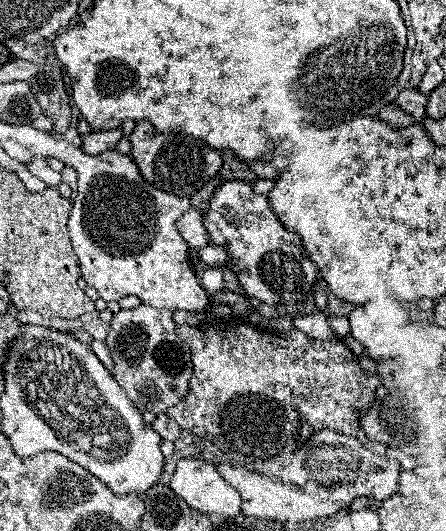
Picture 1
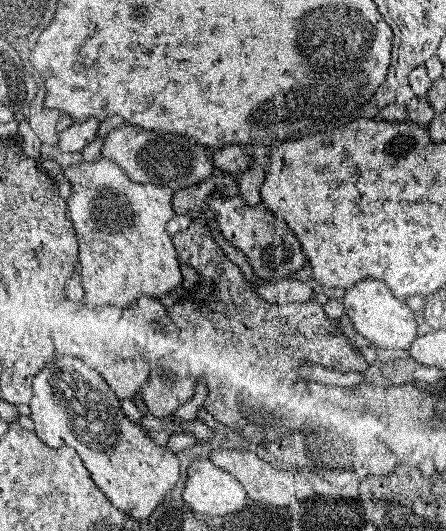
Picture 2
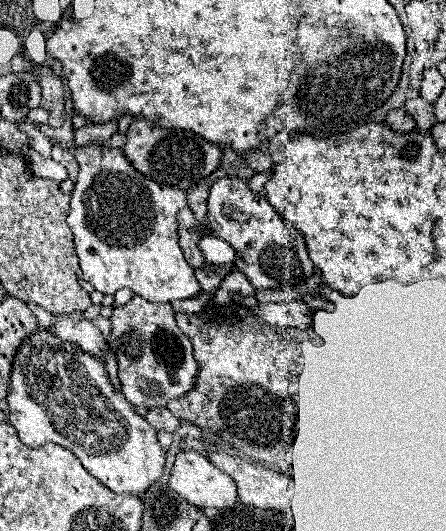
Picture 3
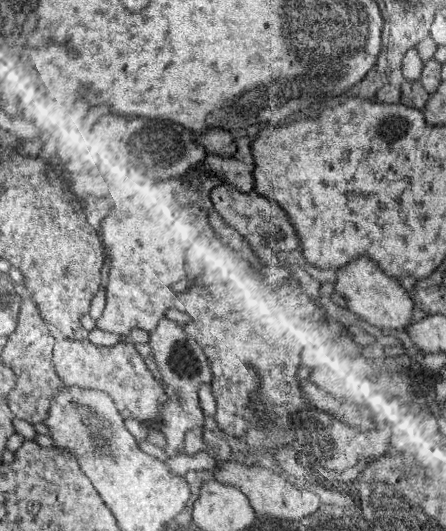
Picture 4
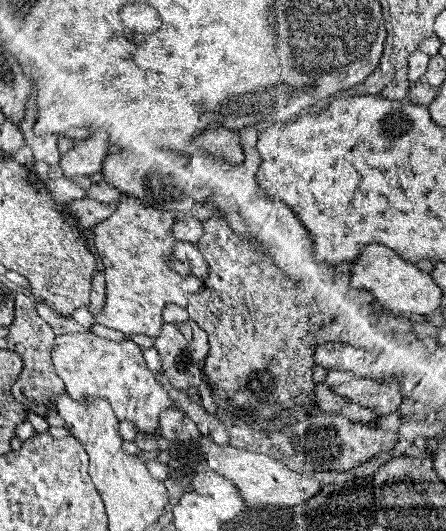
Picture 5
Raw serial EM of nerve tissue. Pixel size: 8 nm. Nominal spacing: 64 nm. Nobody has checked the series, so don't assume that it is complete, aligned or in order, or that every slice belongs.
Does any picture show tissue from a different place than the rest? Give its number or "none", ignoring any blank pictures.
none

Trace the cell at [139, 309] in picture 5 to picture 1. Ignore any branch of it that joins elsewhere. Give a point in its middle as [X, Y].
[125, 232]

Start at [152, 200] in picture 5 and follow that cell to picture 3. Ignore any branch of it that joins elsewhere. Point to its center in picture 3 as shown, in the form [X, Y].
[178, 159]

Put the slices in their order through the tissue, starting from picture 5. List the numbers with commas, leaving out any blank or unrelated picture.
5, 4, 2, 3, 1

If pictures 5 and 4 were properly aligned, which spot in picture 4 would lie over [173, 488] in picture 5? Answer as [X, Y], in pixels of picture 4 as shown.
[192, 483]

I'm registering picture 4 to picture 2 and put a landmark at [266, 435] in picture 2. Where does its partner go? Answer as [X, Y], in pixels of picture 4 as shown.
[274, 452]

